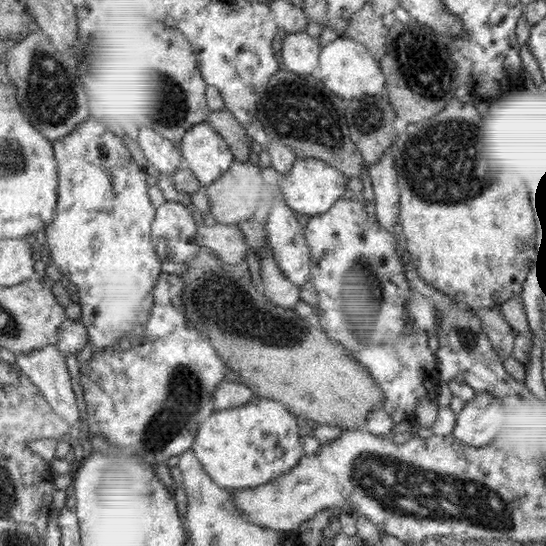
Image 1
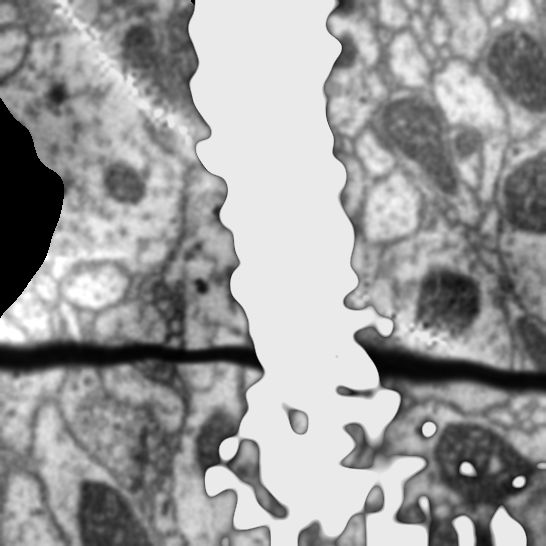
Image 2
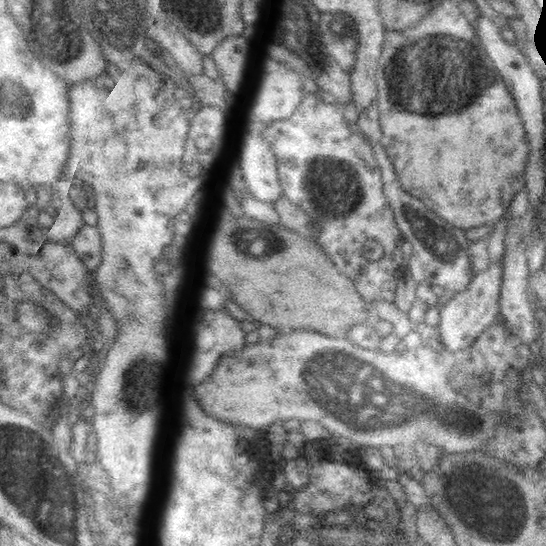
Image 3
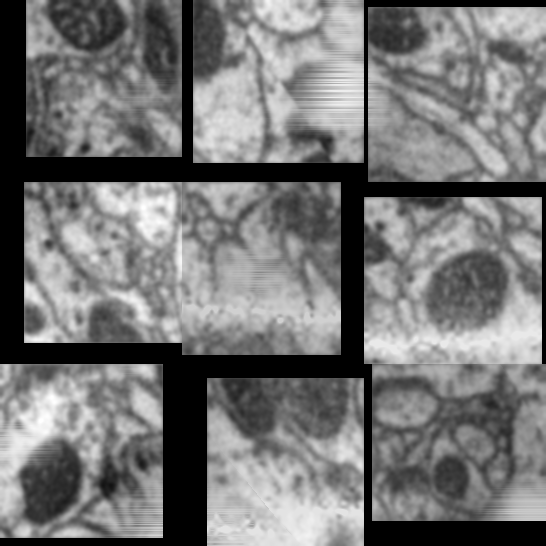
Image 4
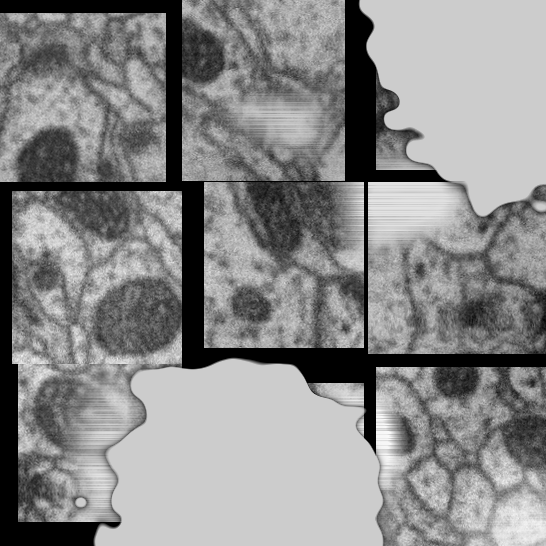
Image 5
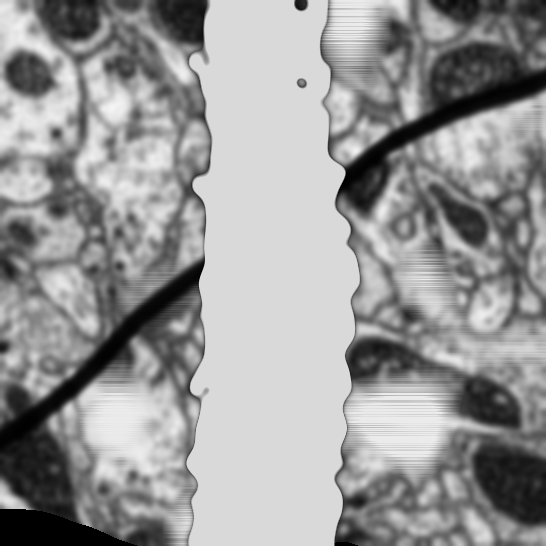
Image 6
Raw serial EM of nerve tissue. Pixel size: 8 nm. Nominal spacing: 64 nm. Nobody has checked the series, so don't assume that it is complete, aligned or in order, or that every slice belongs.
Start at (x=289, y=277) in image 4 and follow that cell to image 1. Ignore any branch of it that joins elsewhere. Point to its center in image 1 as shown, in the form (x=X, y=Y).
(x=312, y=189)

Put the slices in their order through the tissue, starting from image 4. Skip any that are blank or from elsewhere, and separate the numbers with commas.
4, 5, 2, 3, 6, 1

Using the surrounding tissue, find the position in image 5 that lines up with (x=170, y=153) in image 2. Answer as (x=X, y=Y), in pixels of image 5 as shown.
(x=291, y=268)

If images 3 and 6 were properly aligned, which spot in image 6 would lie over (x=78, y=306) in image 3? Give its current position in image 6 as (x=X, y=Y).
(x=83, y=321)

